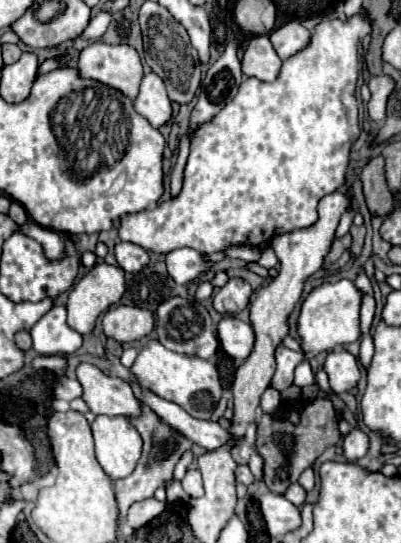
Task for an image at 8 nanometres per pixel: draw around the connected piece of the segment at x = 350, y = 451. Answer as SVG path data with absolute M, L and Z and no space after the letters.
M353 428L345 438L343 438L343 454L347 456L349 462L355 462L359 458L363 458L369 450L369 436L365 432L361 432L359 428Z

